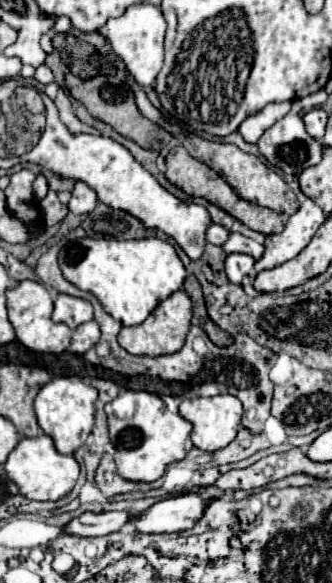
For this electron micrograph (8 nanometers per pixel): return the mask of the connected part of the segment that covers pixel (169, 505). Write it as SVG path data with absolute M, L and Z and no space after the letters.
M181 494L173 498L165 498L149 506L147 510L139 512L137 518L131 518L129 522L135 526L135 530L141 532L181 532L191 528L203 514L207 500L199 494Z

